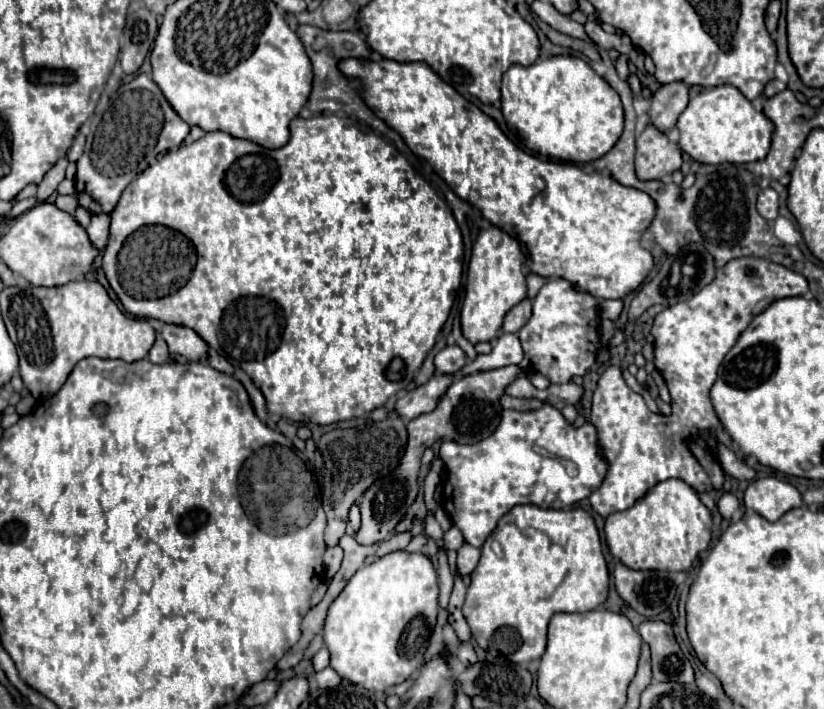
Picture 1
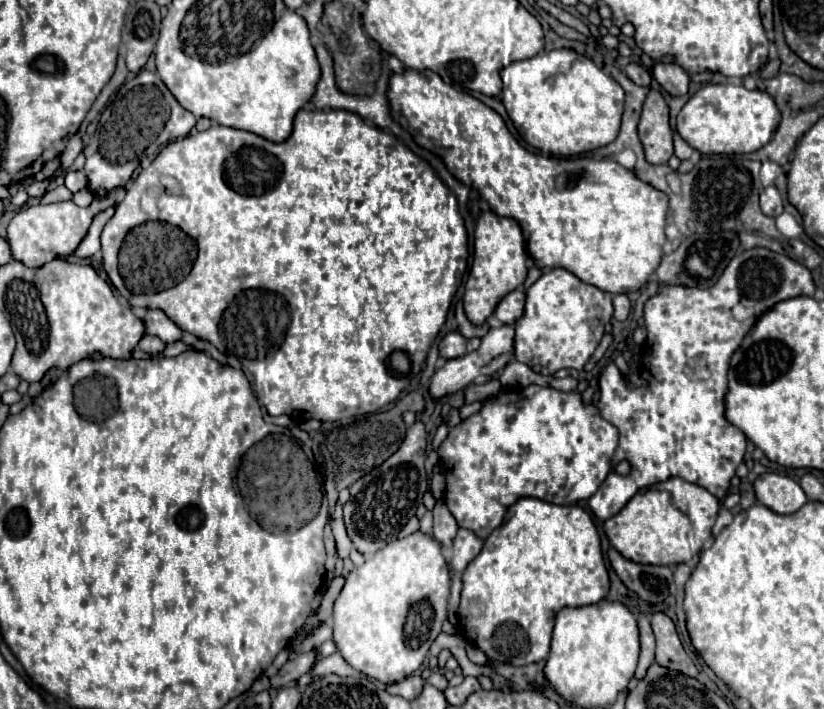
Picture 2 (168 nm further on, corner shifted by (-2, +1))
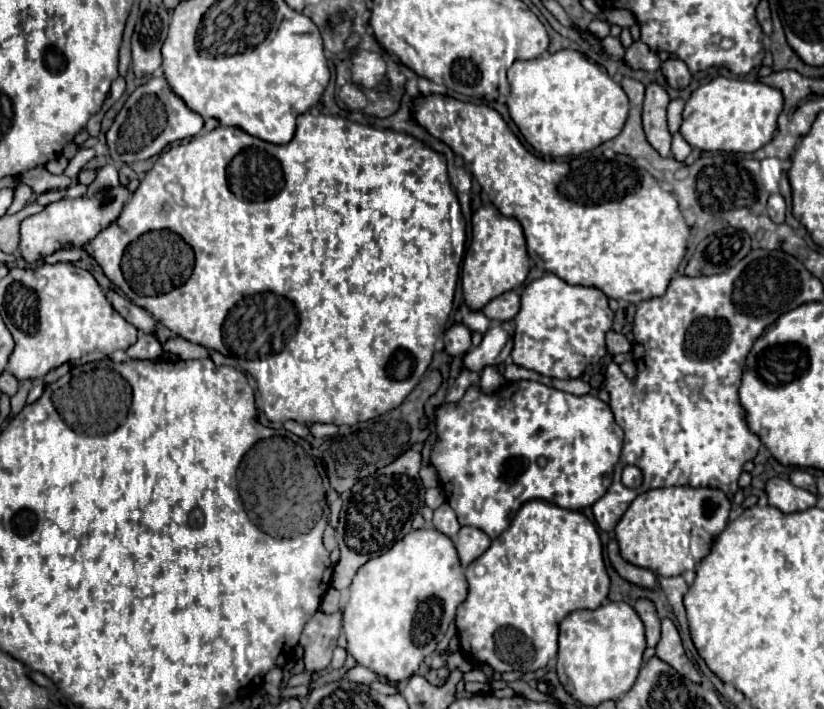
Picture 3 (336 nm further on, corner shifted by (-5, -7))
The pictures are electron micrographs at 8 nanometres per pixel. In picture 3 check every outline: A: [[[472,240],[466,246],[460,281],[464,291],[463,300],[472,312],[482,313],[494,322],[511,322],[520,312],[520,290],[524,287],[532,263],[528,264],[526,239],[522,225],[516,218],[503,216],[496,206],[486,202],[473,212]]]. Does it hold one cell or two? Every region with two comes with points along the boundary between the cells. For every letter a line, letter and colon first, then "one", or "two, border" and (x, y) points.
A: two, border (519, 291), (506, 291), (495, 296), (482, 310)

